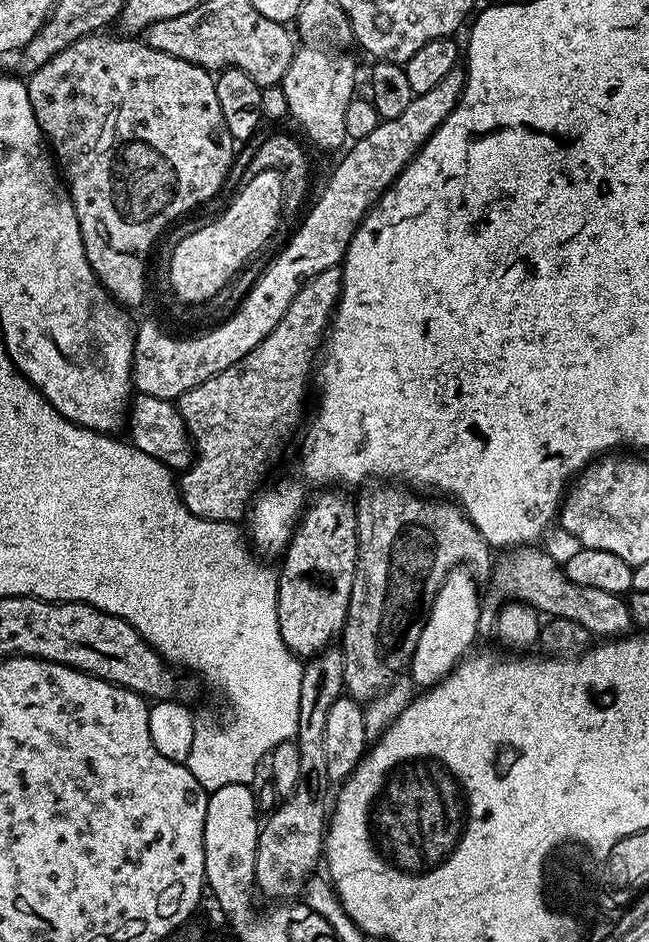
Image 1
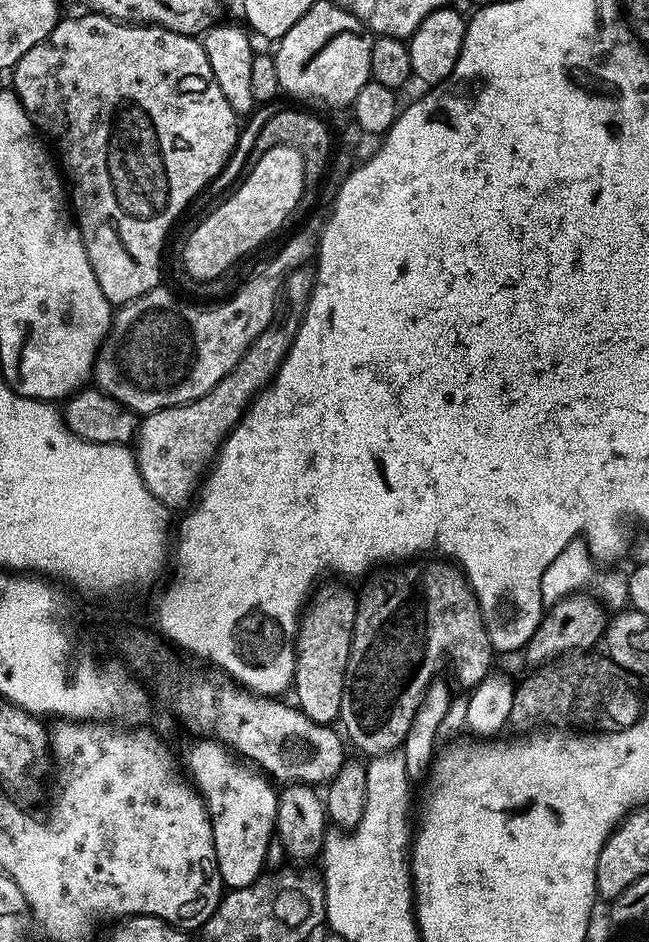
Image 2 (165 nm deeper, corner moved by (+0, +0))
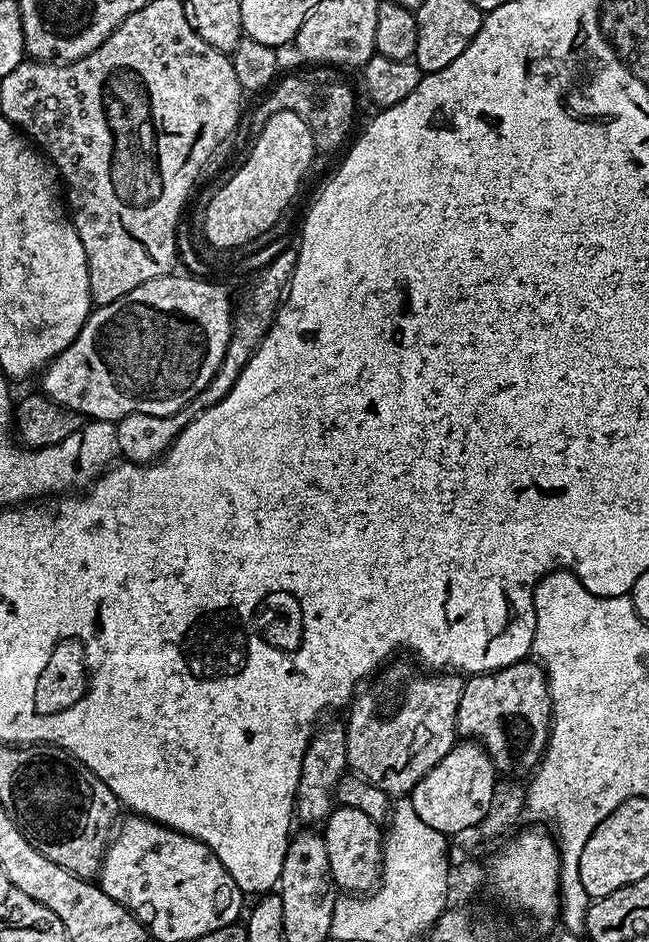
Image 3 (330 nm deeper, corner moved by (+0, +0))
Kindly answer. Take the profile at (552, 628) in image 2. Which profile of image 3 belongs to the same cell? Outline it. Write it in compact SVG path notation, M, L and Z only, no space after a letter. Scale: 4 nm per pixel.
M525 658L516 664L511 664L505 668L498 669L497 672L482 672L472 674L464 680L464 689L462 690L462 698L458 702L458 714L456 715L456 731L461 737L467 738L469 741L478 742L480 747L484 749L486 755L492 760L492 764L497 773L503 774L508 778L519 778L523 772L531 773L533 769L539 765L544 758L544 749L548 747L548 733L552 731L552 699L550 698L550 690L548 689L548 674L540 667L539 663L533 662L531 659Z

